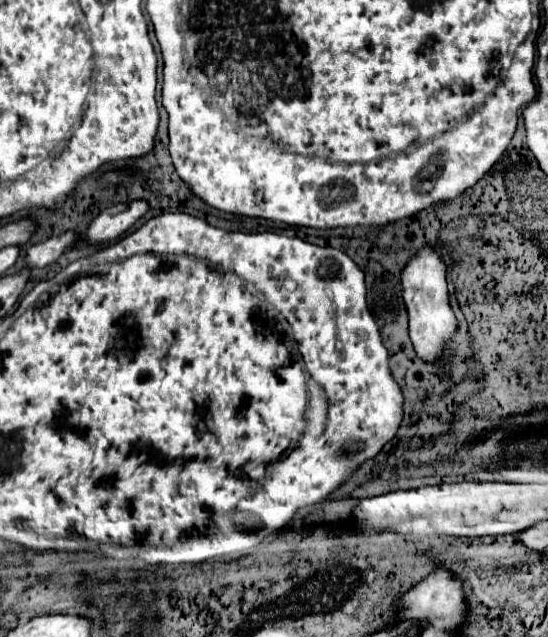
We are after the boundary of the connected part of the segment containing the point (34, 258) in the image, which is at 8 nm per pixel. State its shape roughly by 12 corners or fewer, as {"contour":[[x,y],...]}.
{"contour":[[65,232],[31,246],[25,268],[45,268],[75,242],[77,234]]}

